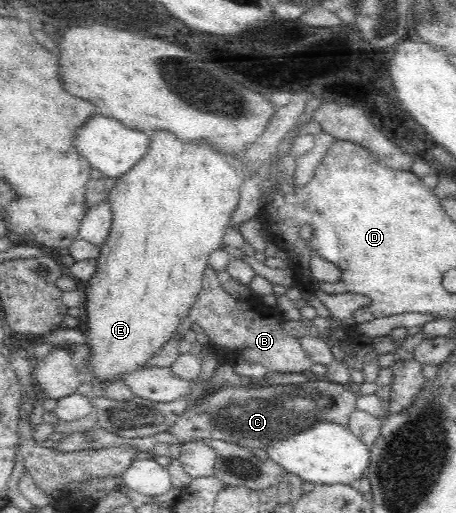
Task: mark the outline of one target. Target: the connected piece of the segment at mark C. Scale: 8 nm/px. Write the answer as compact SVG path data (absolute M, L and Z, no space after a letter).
M326 380L307 381L299 385L254 386L244 384L227 387L219 393L204 394L191 404L165 433L180 441L215 439L244 449L263 449L262 446L280 438L301 432L317 422L329 421L347 428L349 417L357 408L359 395L345 389L345 385Z

